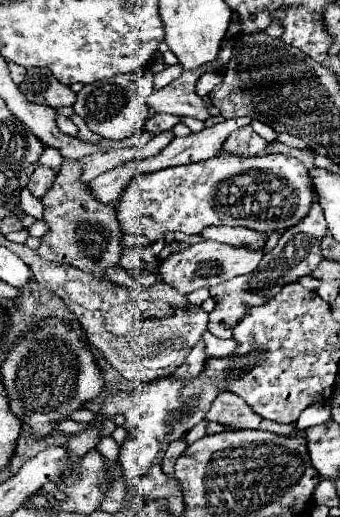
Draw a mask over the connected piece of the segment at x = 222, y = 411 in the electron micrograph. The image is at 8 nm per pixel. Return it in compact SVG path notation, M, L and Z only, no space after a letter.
M230 391L218 393L210 411L206 413L206 419L234 425L234 429L264 429L264 431L272 431L288 437L298 431L292 425L282 425L282 423L274 423L258 417L236 393L230 393Z

